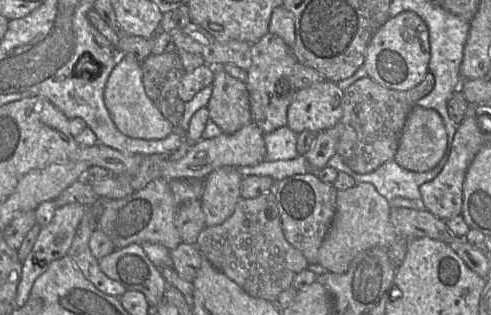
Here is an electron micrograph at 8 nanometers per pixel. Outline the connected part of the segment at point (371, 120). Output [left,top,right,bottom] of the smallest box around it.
[337,71,435,174]

